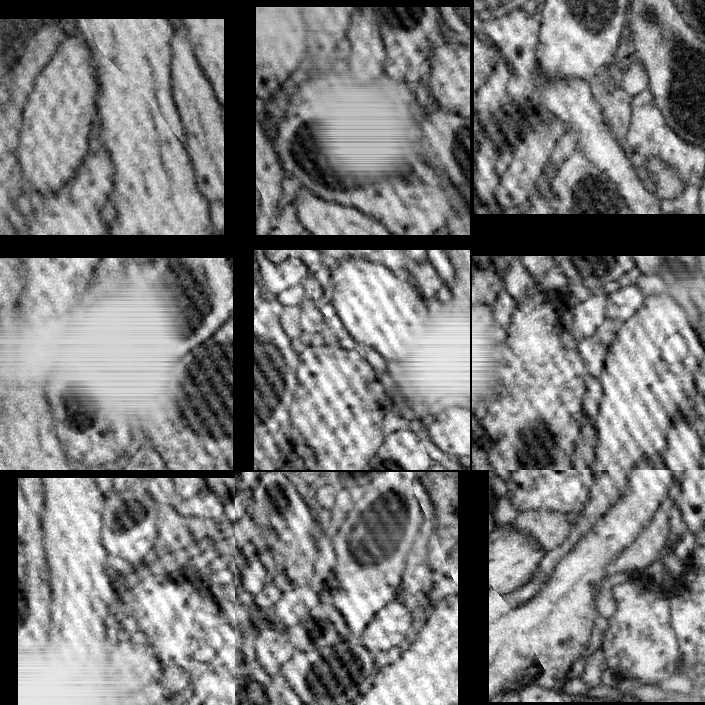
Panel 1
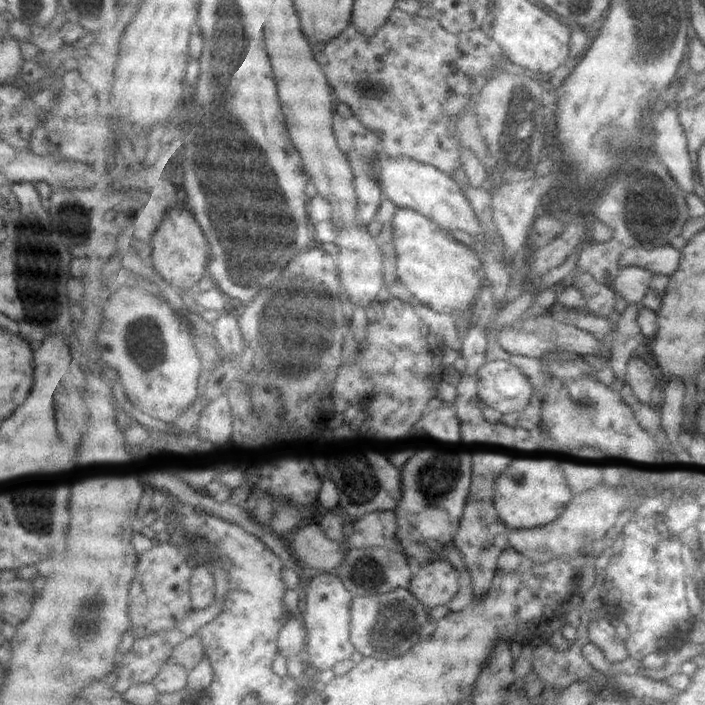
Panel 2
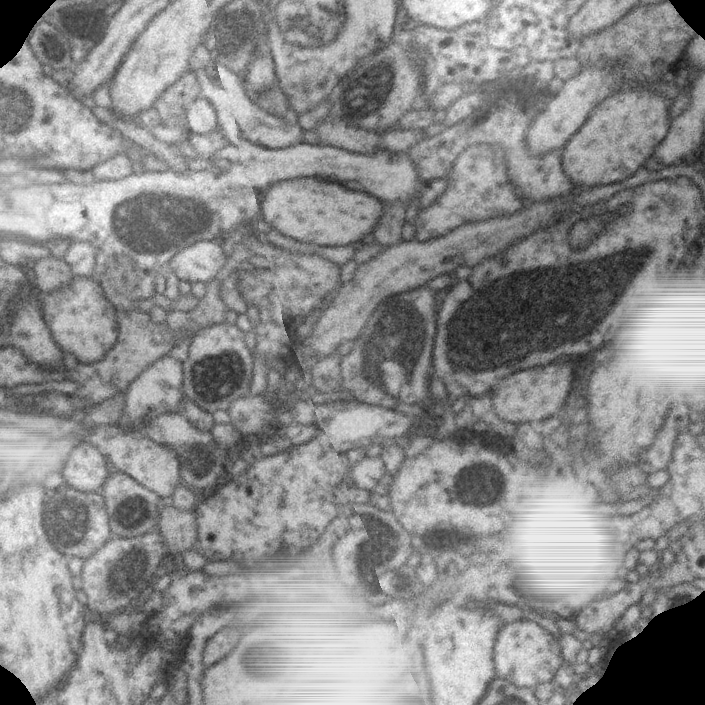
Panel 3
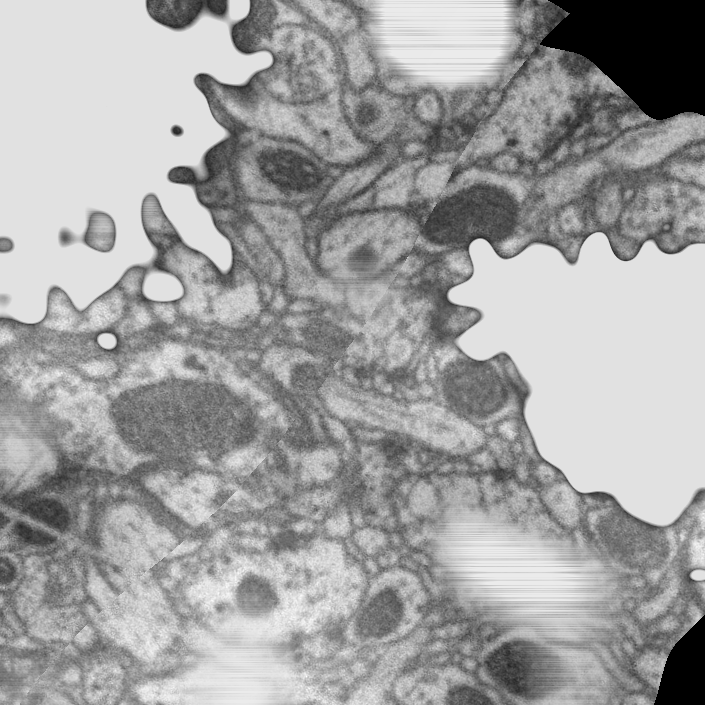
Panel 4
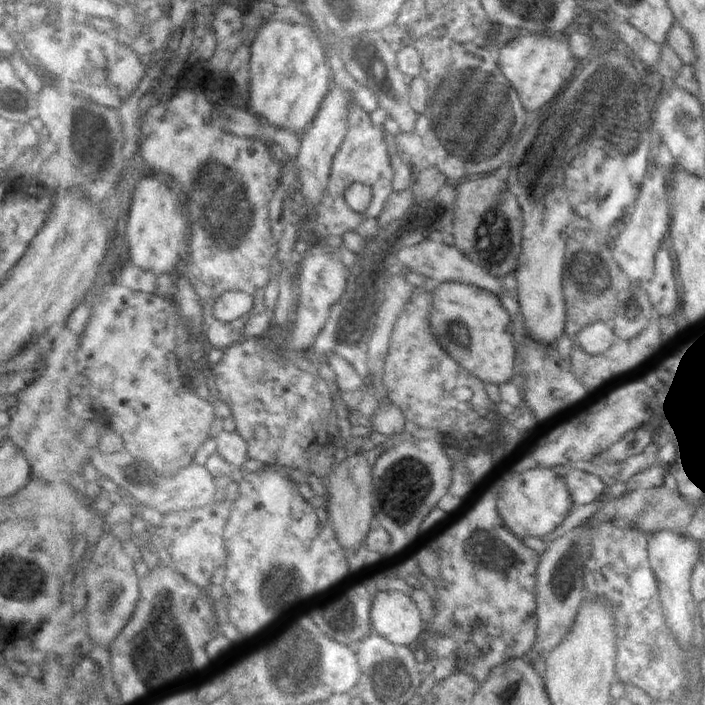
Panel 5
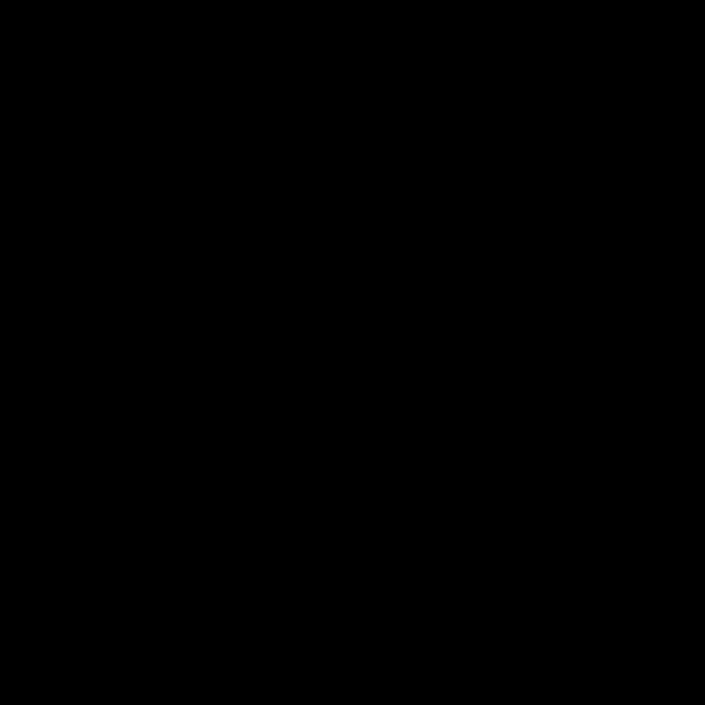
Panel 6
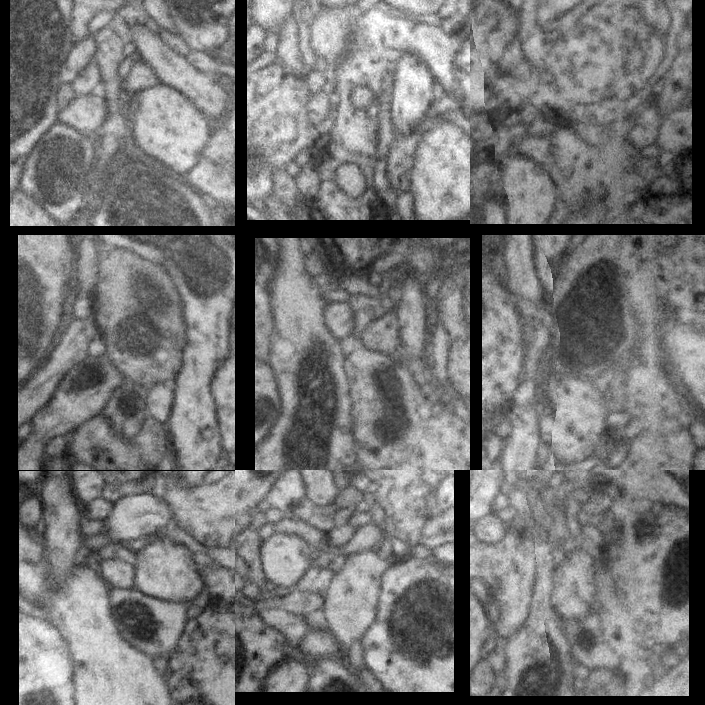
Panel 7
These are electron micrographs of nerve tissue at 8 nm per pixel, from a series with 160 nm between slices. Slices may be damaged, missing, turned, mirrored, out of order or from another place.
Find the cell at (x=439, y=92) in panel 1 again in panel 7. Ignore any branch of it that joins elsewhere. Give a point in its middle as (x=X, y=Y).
(x=166, y=125)

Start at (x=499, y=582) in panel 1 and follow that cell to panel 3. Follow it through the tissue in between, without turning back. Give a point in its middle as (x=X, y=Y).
(x=80, y=320)

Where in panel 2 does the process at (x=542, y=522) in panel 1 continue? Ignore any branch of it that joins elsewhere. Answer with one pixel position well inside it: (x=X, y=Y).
(x=582, y=476)

